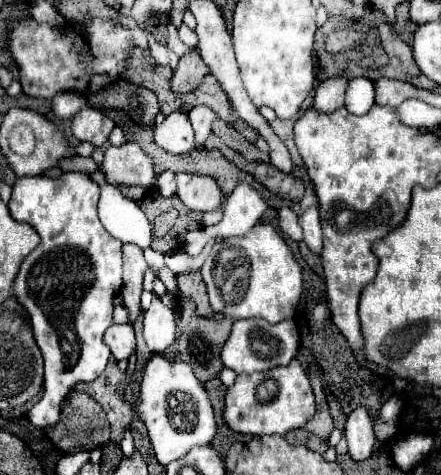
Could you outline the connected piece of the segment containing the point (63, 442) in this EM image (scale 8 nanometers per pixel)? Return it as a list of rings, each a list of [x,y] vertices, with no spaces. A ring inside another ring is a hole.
[[[72,390],[62,404],[60,422],[56,422],[54,426],[50,426],[44,432],[64,454],[76,454],[76,452],[84,452],[84,450],[94,450],[94,448],[102,446],[104,442],[108,442],[110,440],[110,422],[108,422],[108,418],[104,418],[102,406],[92,396],[88,396],[86,392]]]

